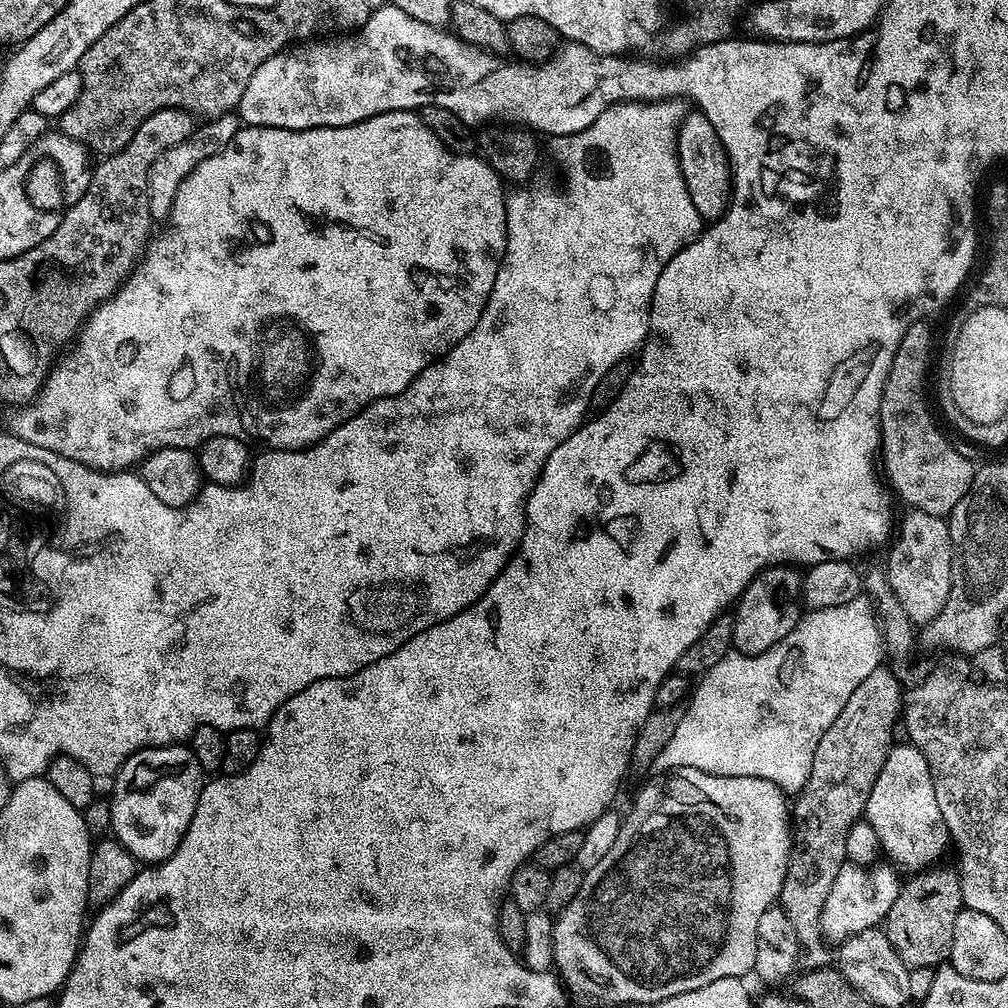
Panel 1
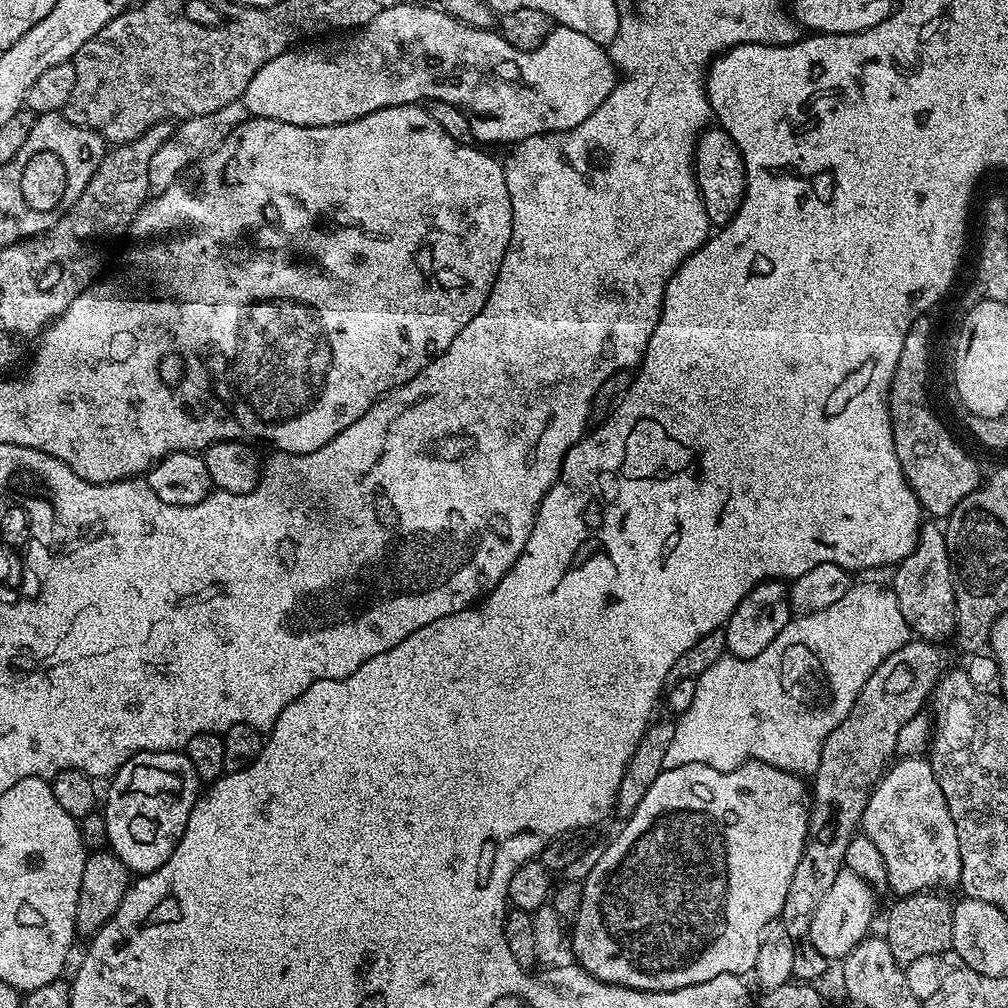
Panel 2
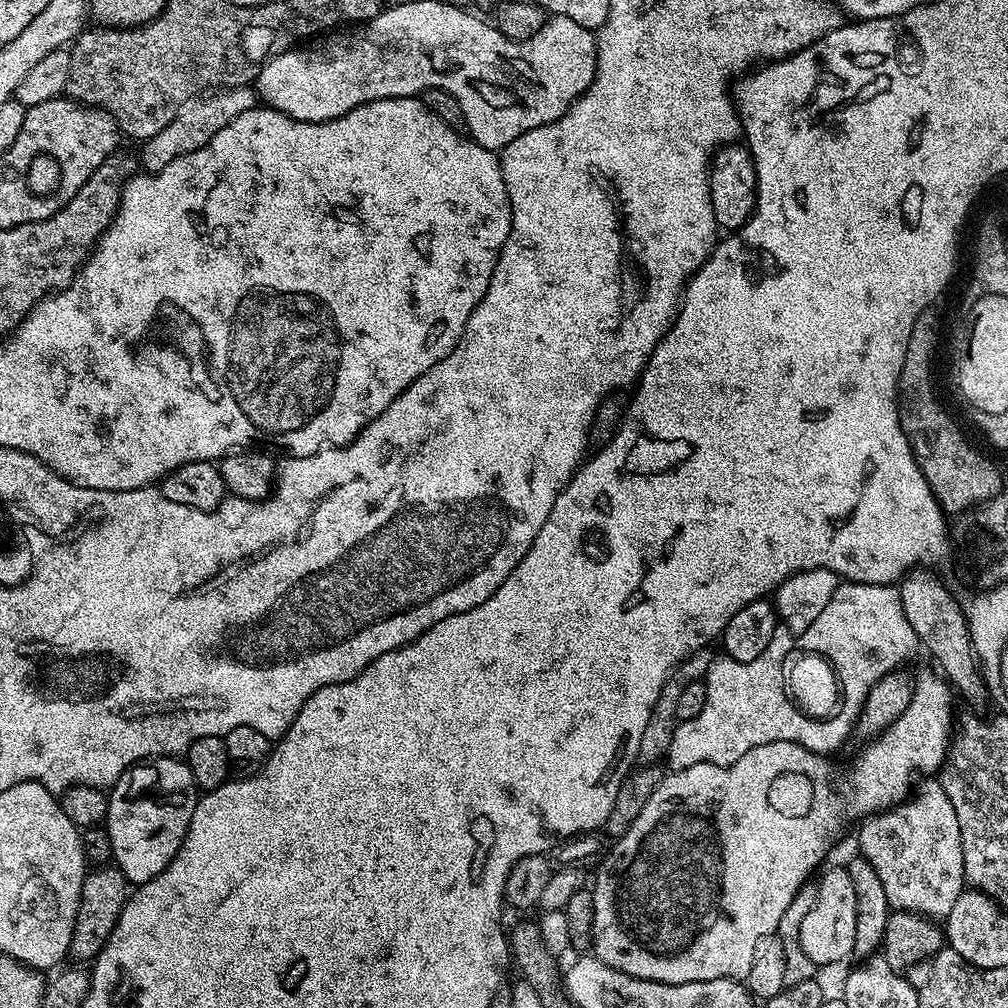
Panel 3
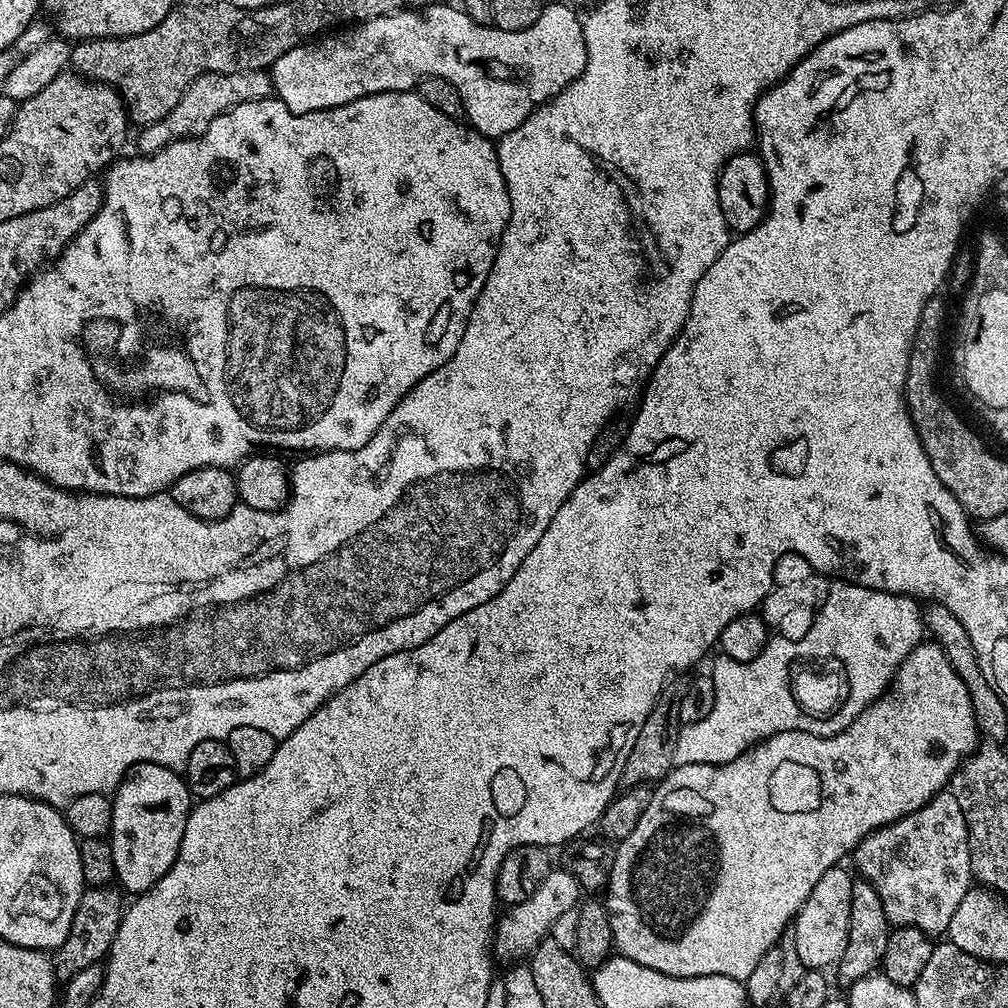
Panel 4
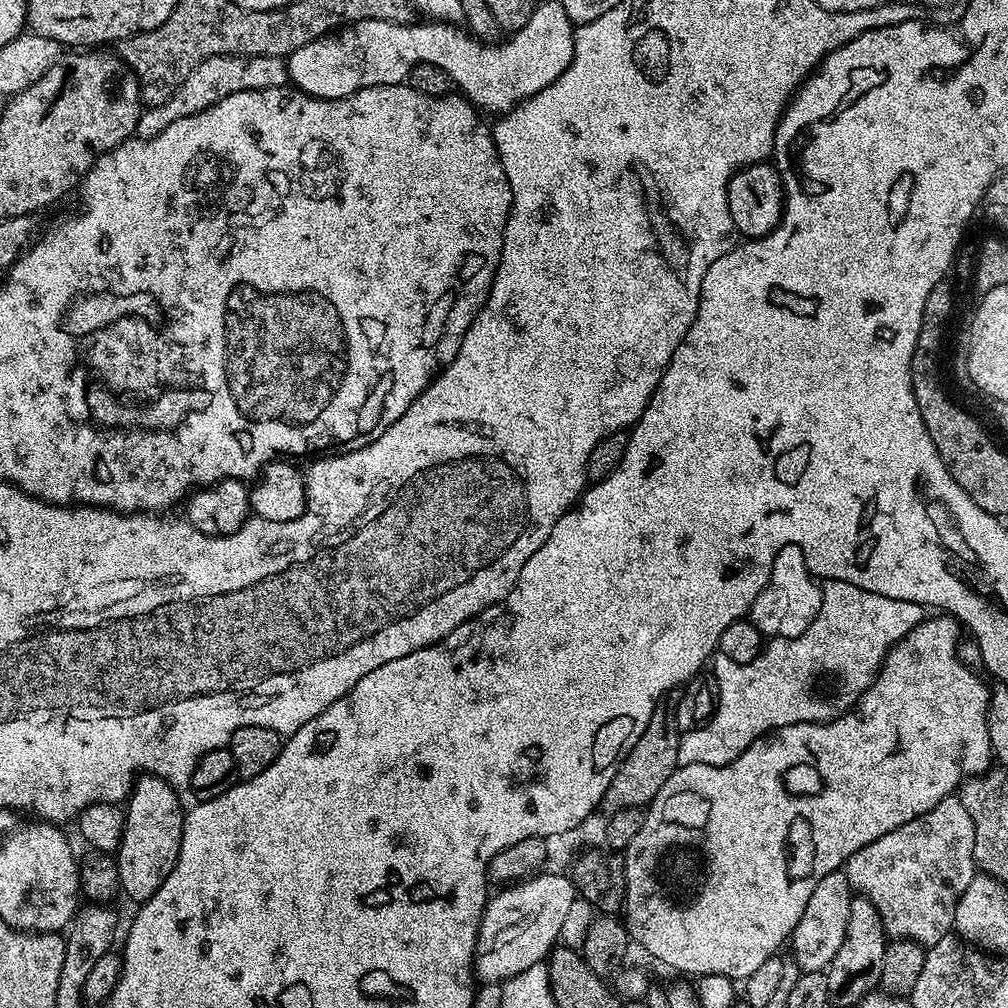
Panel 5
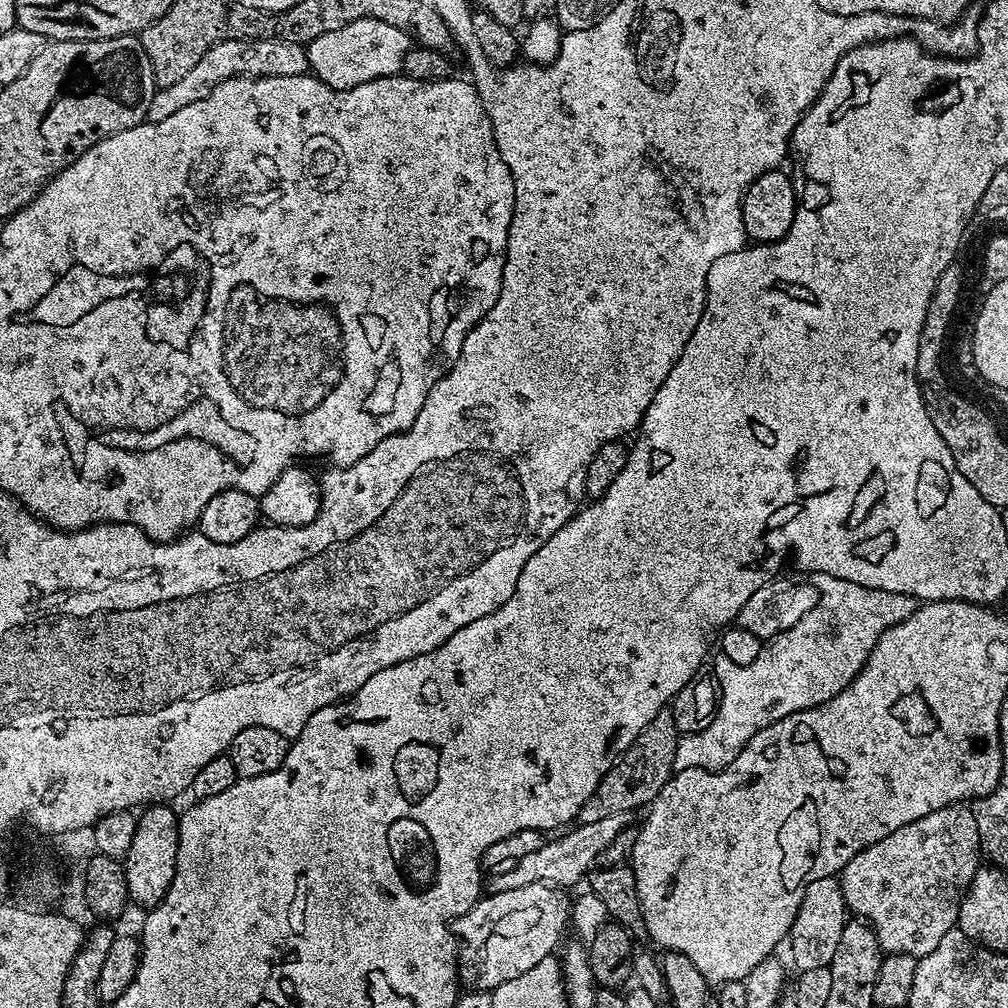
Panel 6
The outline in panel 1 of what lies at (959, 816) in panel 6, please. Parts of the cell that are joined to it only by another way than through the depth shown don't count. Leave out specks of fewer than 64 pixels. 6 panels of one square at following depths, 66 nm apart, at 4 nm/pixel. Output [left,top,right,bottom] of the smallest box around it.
[864,743,950,874]

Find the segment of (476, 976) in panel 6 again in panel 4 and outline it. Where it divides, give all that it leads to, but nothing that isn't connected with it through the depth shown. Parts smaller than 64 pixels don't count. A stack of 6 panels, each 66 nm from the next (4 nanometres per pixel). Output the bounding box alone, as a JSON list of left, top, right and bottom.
[494,870,582,962]

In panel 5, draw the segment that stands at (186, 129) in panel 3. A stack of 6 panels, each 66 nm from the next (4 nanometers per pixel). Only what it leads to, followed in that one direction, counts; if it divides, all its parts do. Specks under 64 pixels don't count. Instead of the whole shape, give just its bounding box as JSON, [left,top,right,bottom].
[135,56,286,140]

